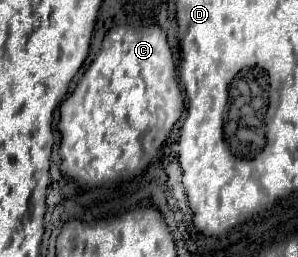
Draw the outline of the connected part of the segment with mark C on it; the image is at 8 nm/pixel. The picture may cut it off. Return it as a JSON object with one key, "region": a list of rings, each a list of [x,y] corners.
{"region":[[[156,24],[112,26],[98,56],[60,106],[62,172],[82,186],[142,174],[180,112],[182,94],[166,32]]]}

